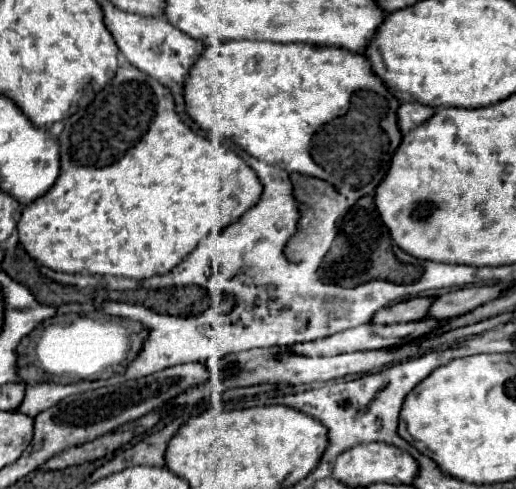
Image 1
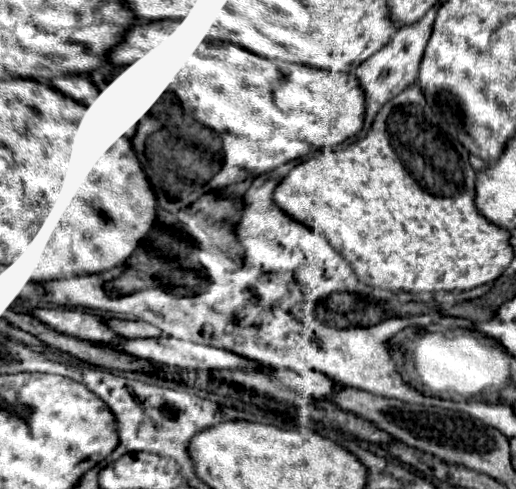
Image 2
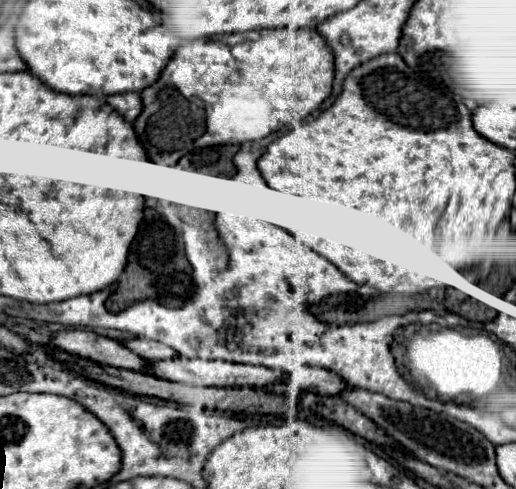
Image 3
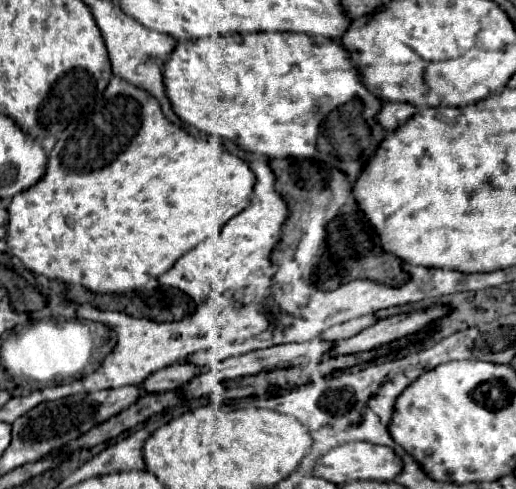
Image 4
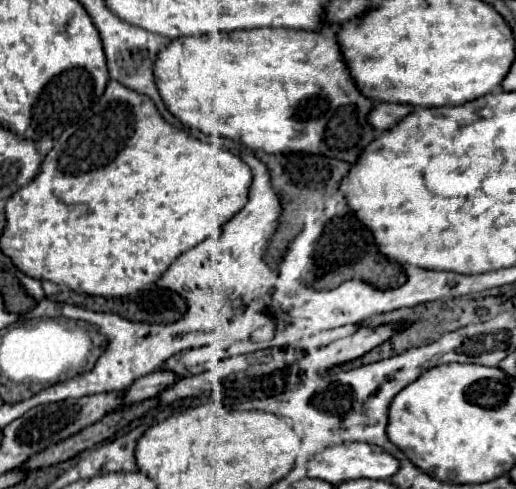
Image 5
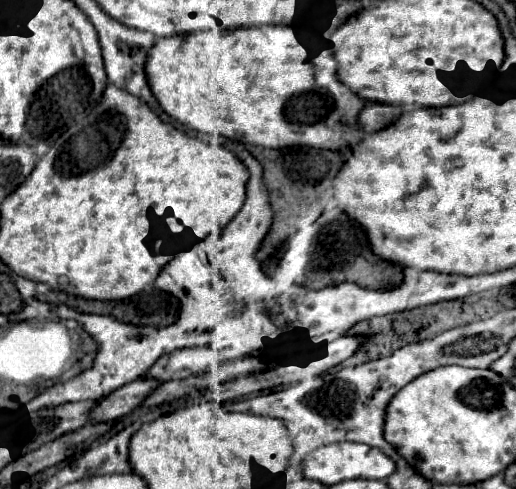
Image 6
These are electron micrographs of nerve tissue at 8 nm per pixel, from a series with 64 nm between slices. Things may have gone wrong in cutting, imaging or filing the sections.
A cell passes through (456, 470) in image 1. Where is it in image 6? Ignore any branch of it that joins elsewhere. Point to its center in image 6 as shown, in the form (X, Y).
(457, 425)

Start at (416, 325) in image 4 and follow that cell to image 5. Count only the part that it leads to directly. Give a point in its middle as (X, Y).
(348, 349)

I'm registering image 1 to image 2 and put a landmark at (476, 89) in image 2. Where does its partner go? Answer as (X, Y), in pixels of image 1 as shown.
(52, 77)

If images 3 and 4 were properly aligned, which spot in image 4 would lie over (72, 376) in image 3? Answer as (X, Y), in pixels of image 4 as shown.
(442, 343)

